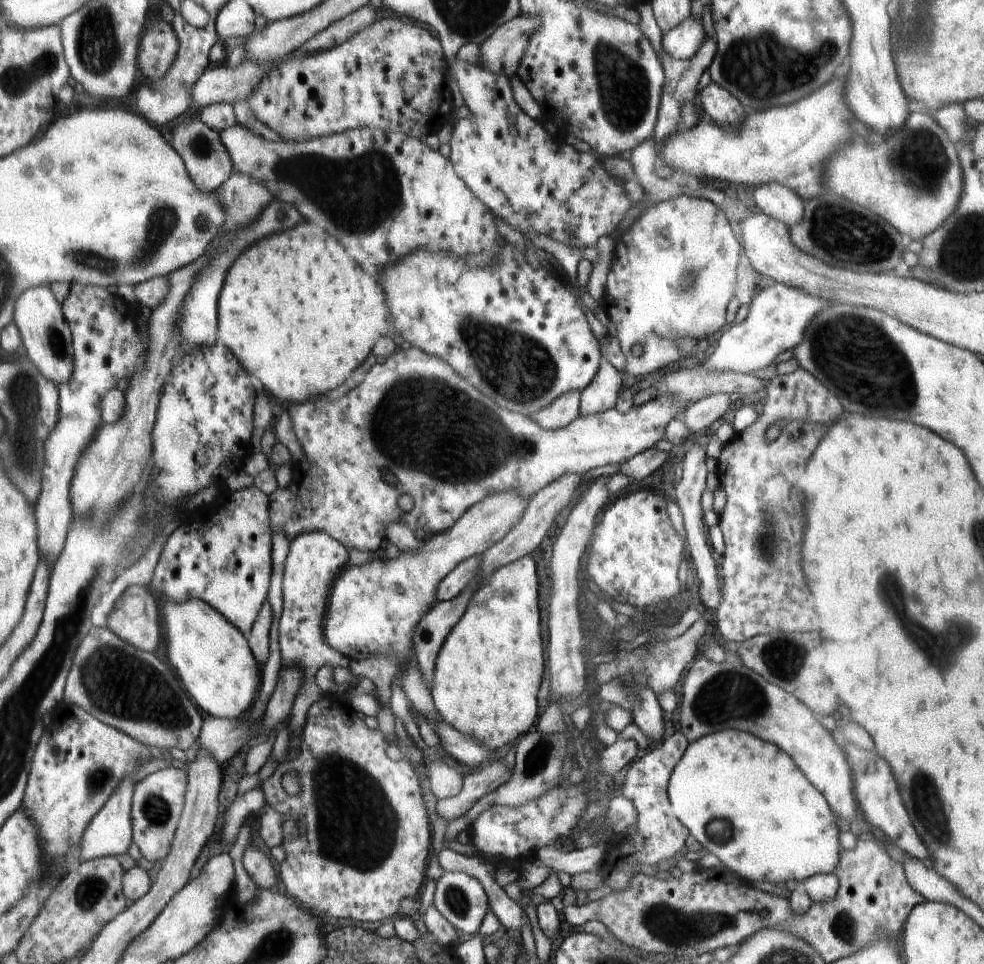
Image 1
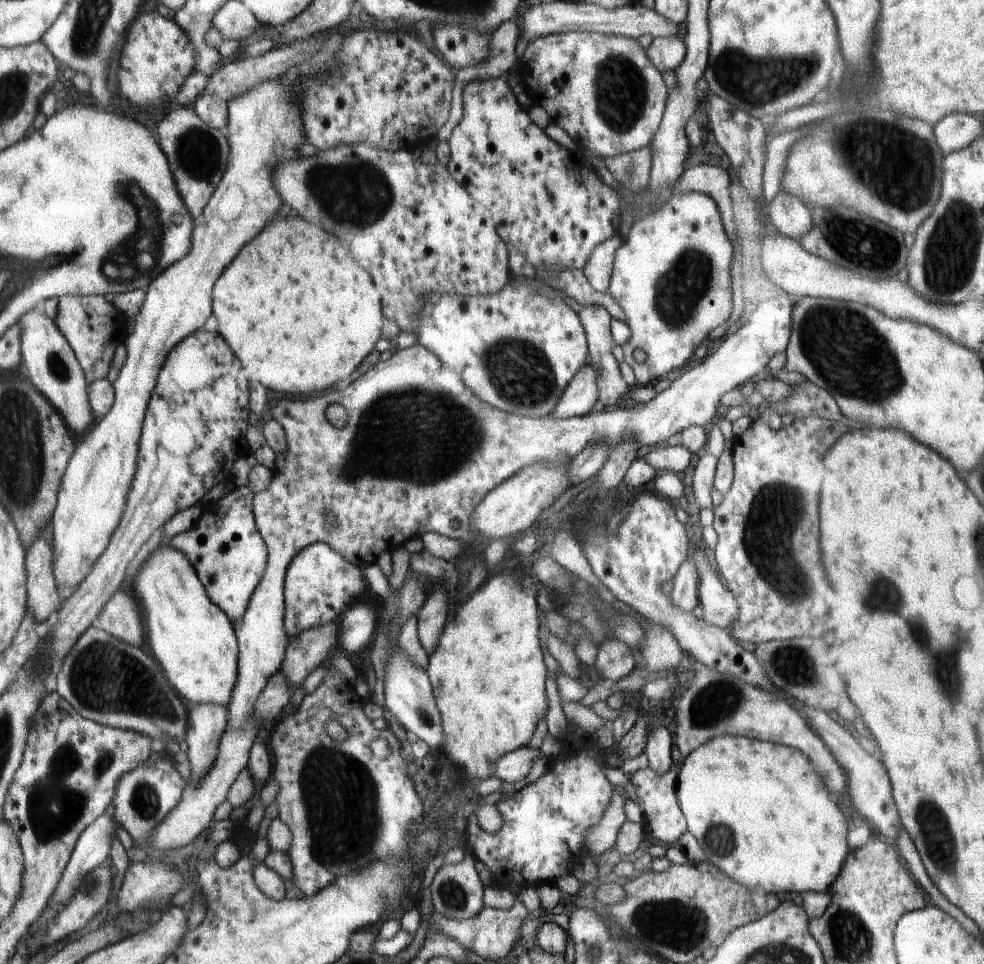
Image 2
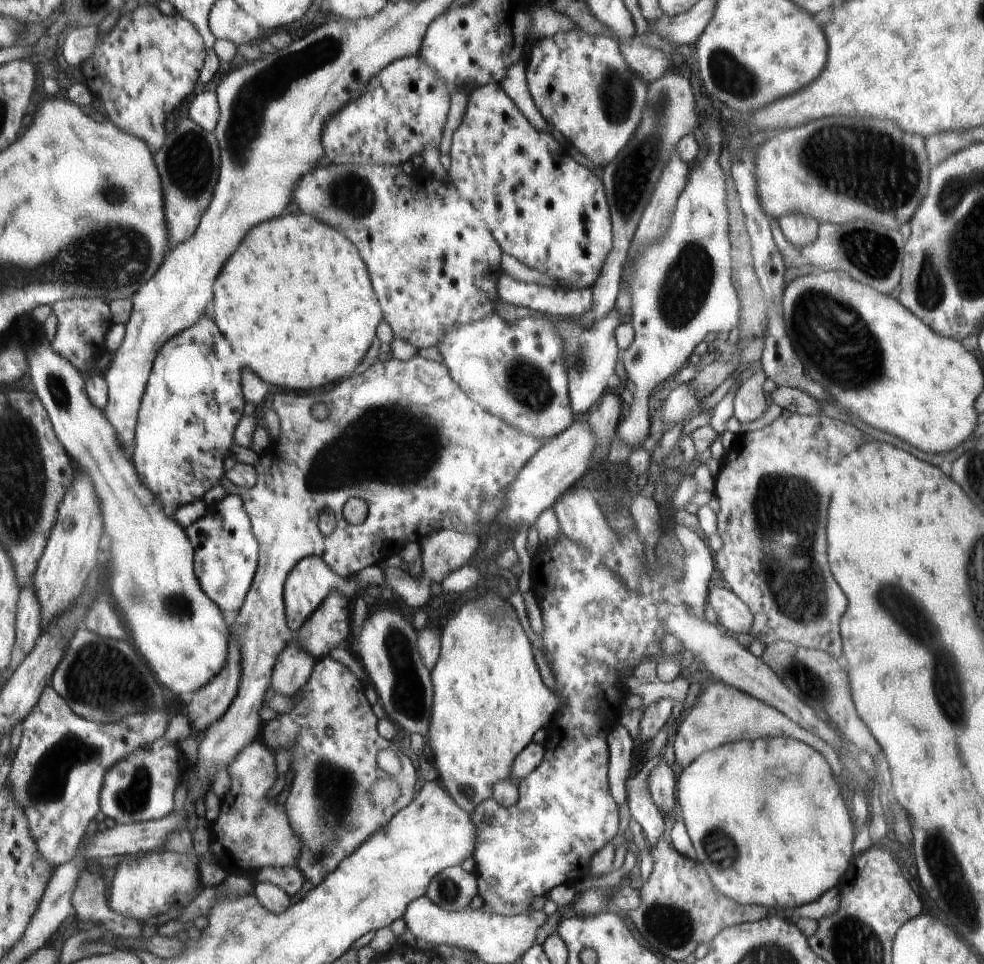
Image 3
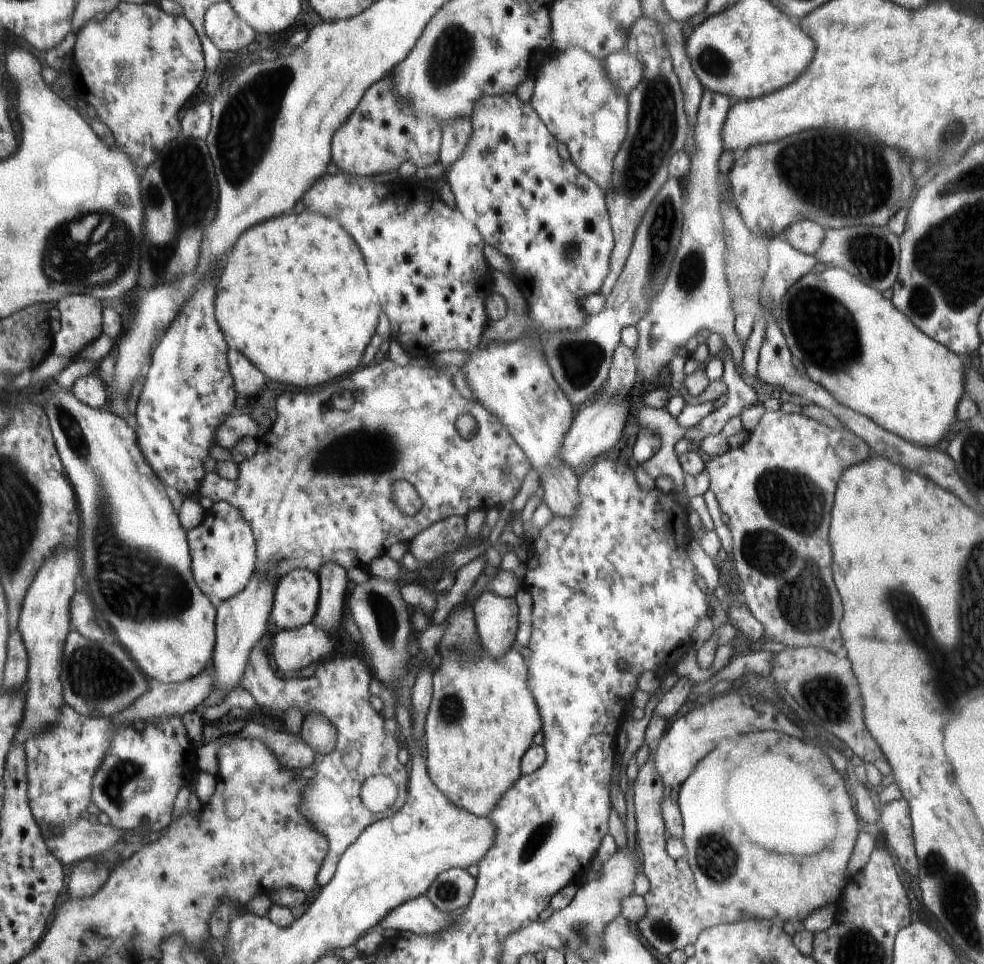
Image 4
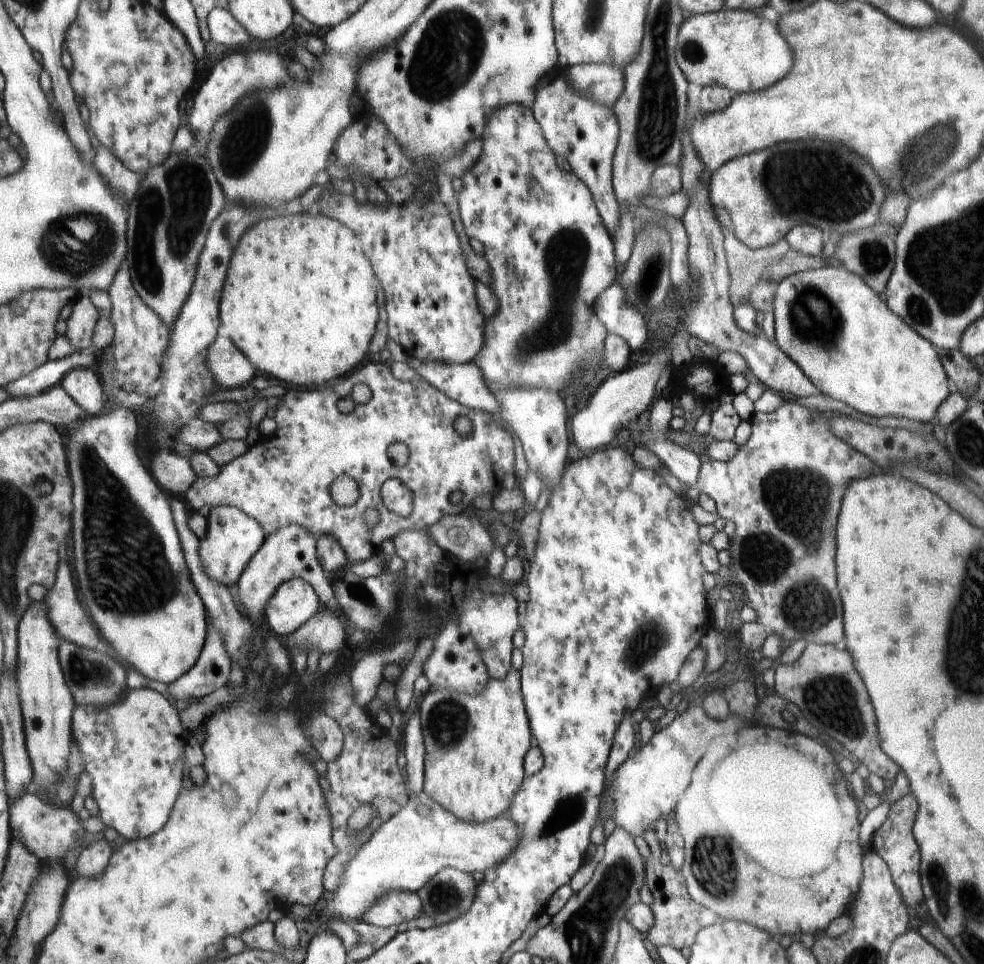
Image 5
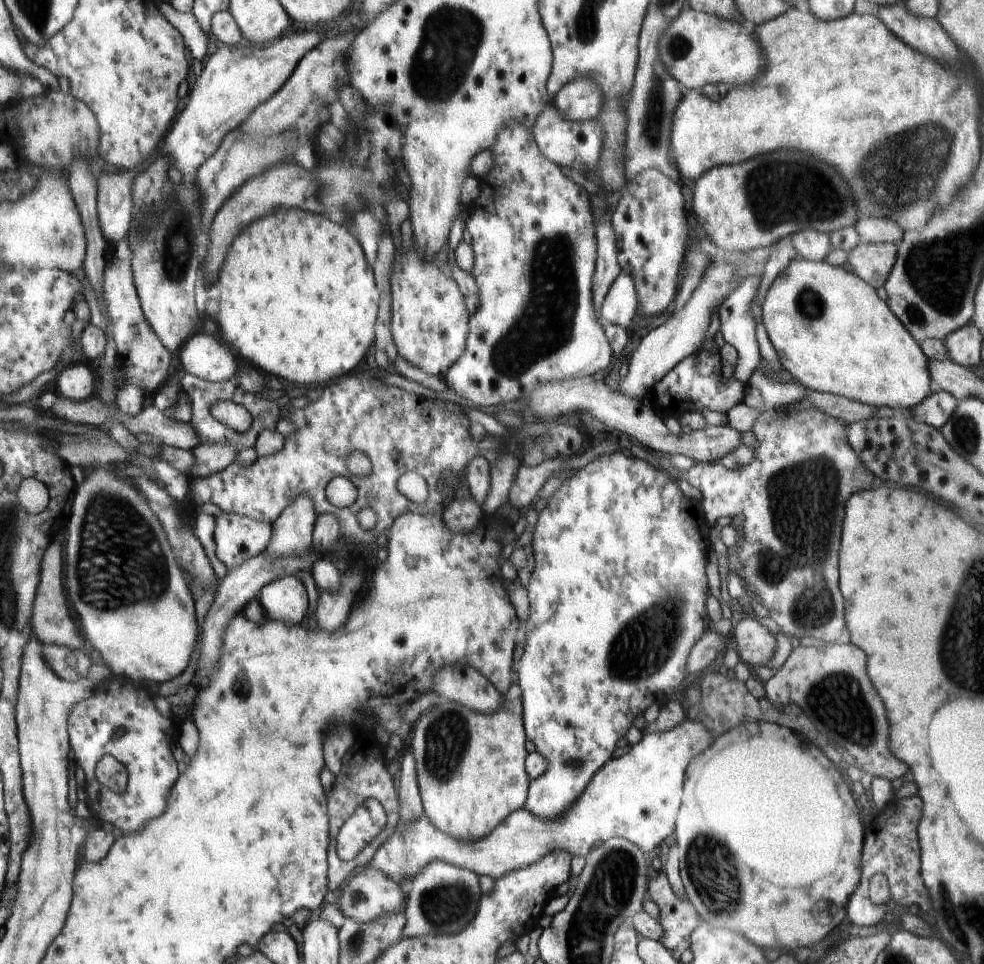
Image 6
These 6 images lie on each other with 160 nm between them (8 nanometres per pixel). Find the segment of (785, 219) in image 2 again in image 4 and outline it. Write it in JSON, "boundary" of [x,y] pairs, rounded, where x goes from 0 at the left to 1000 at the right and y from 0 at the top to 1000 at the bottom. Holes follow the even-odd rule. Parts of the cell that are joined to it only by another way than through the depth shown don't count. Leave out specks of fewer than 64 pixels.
{"boundary":[[[816,227],[799,237],[802,253],[816,263],[827,265],[837,248],[838,239],[829,230]]]}

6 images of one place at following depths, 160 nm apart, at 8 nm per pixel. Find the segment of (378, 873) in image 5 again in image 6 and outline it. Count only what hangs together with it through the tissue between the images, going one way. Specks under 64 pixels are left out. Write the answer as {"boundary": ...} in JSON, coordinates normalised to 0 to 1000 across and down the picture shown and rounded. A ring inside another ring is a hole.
{"boundary":[[[697,745],[693,751],[683,757],[654,761],[636,782],[618,789],[612,798],[608,799],[604,809],[585,828],[580,839],[577,839],[572,848],[563,851],[554,850],[533,838],[526,839],[520,842],[496,868],[475,876],[475,873],[464,872],[447,860],[443,860],[431,845],[420,854],[414,854],[410,858],[404,857],[393,873],[386,877],[377,894],[378,898],[405,916],[407,912],[413,910],[419,913],[420,909],[437,893],[445,891],[506,913],[523,902],[536,901],[555,889],[557,885],[564,883],[575,883],[581,888],[595,890],[598,885],[602,884],[606,873],[618,872],[622,868],[635,869],[645,874],[655,885],[663,884],[673,871],[677,871],[685,863],[687,842],[692,837],[693,815],[696,815],[698,807],[697,795],[707,784],[722,776],[724,770],[726,767],[712,749]]]}

